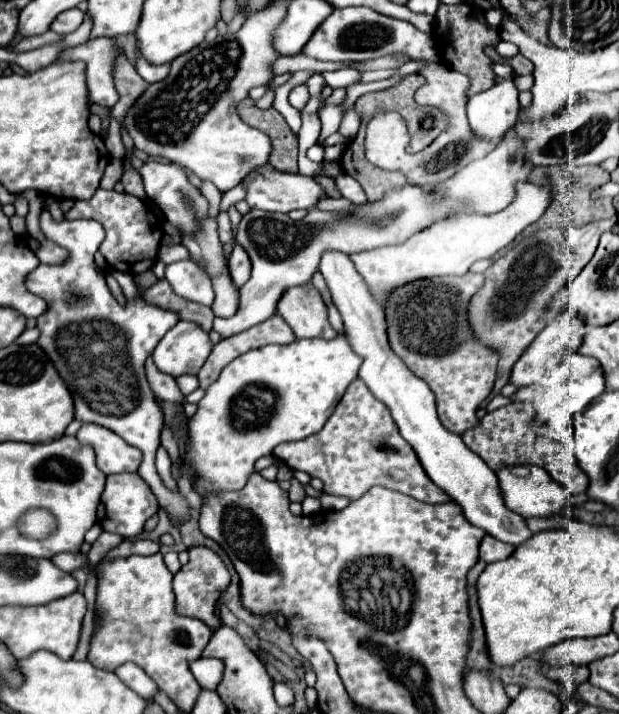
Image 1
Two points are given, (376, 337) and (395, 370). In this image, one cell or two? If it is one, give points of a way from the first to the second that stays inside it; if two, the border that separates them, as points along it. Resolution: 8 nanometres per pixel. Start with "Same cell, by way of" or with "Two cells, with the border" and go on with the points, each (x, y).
Same cell, by way of (387, 352)

